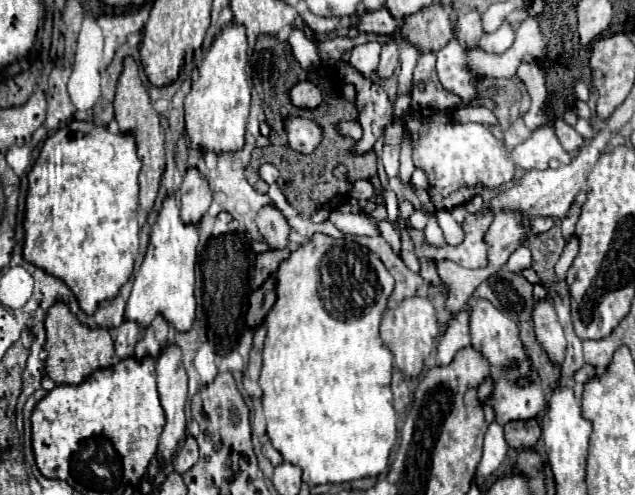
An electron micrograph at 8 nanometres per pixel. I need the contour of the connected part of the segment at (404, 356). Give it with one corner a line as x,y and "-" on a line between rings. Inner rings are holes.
406,298
398,310
386,310
384,318
382,318
382,326
380,326
380,336
386,344
386,348
394,354
394,364
396,368
406,376
418,376
422,372
424,366
424,358
432,352
432,346
436,342
436,336
440,332
438,320
436,320
436,310
430,304
428,298

